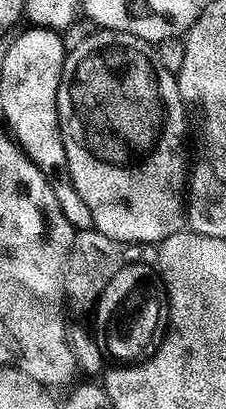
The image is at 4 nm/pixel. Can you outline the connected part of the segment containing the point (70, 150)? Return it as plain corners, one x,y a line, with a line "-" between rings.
94,30
91,36
84,37
75,48
71,47
67,51
62,81
58,87
56,106
58,107
58,125
64,142
64,154
68,154
68,164
64,168
68,173
68,180
74,183
75,194
82,199
82,204
86,207
91,222
94,223
91,224
93,231
108,234
108,238
119,240
125,244
141,244
143,246
157,245
164,238
183,231
184,189
188,184
188,160
187,157
186,160
182,157
182,143
185,142
186,136
188,140
188,109
180,98
177,75
164,70
164,66
160,66
160,58
155,45
132,34

